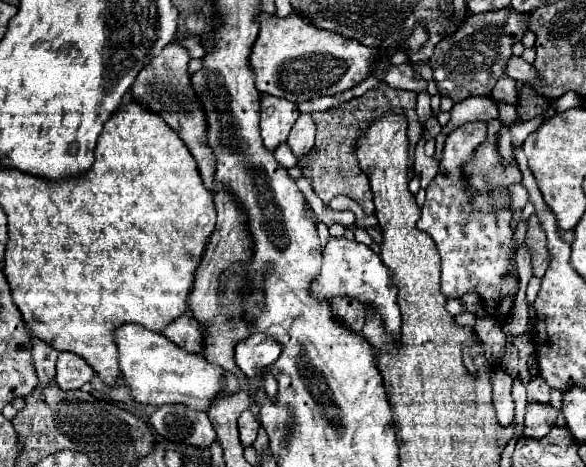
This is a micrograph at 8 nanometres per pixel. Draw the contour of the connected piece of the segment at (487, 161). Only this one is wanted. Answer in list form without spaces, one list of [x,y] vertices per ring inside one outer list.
[[[498,119],[488,121],[486,141],[478,147],[478,151],[472,153],[470,161],[464,165],[466,179],[480,193],[492,193],[496,189],[522,181],[522,173],[518,165],[516,163],[502,165],[500,157],[496,155],[496,133],[500,127],[502,125],[498,123]]]

